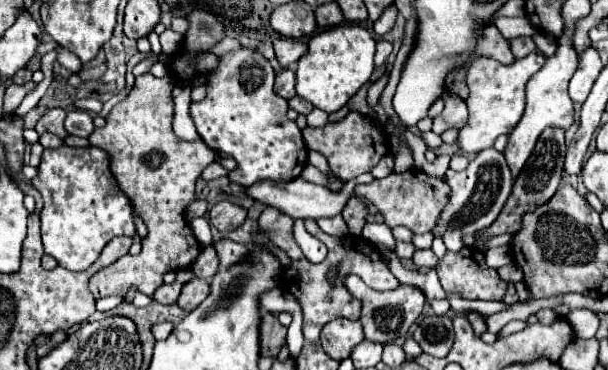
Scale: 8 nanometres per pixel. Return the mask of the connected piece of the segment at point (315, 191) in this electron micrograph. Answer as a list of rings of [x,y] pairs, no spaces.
[[[302,175],[292,179],[292,181],[258,181],[256,185],[246,187],[246,195],[252,197],[254,201],[260,201],[268,207],[274,207],[286,215],[290,215],[292,219],[322,219],[322,217],[334,217],[338,213],[342,213],[344,205],[350,199],[350,193],[354,191],[358,181],[348,181],[344,183],[344,189],[340,193],[332,193],[330,189],[322,187],[322,185],[314,185],[310,181],[306,181]]]

